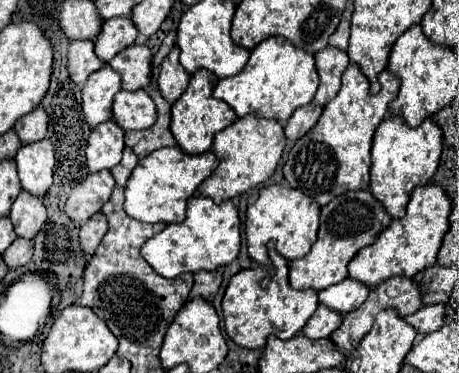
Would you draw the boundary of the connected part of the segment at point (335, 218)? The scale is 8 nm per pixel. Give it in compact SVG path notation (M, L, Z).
M352 190L346 194L340 194L334 198L330 204L322 208L320 214L320 230L318 230L318 240L314 242L312 250L298 260L290 260L290 286L298 290L312 288L316 292L342 282L348 278L348 262L354 258L354 254L372 244L382 230L390 226L390 216L382 208L382 204L374 198L370 190Z

